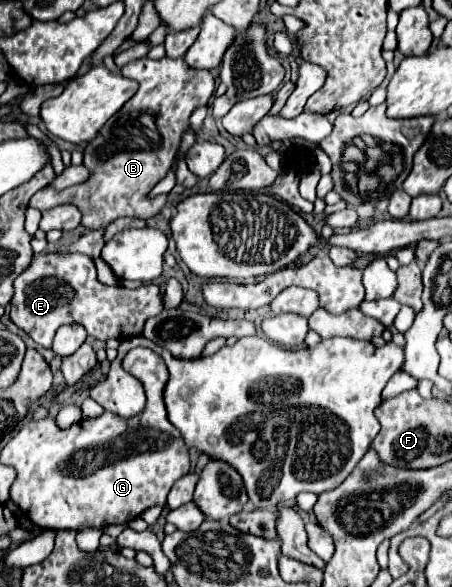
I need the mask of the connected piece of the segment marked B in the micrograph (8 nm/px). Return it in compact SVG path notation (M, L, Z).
M140 58L128 62L122 68L122 76L128 76L140 84L138 92L102 126L94 140L84 148L84 166L90 170L90 178L82 184L57 191L43 188L32 196L30 206L38 210L50 210L60 204L74 204L82 212L82 226L86 230L106 228L120 216L152 218L164 204L166 196L158 194L150 198L154 184L168 172L182 134L188 130L188 118L198 106L206 106L214 92L214 78L208 70L190 70L184 58Z

